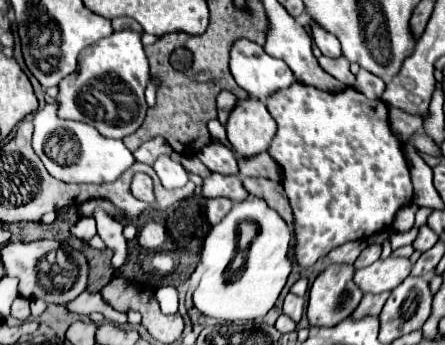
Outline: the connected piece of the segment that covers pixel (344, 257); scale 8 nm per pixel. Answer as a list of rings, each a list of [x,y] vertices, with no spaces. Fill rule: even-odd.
[[[356,240],[344,244],[344,246],[338,246],[336,250],[332,250],[326,260],[328,262],[338,262],[338,264],[353,264],[361,253],[362,249],[365,248],[365,240]]]

